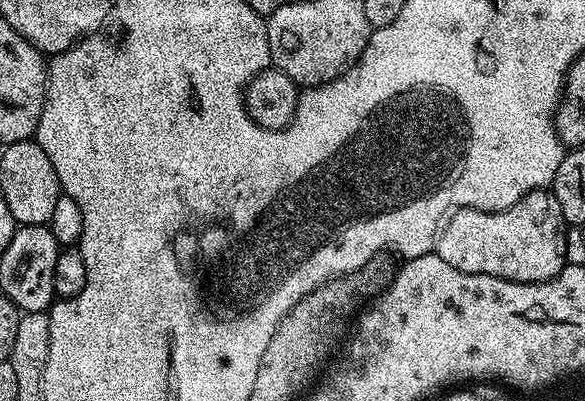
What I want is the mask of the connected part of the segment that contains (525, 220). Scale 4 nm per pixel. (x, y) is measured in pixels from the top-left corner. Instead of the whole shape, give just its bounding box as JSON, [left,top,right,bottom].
[434,189,566,284]

